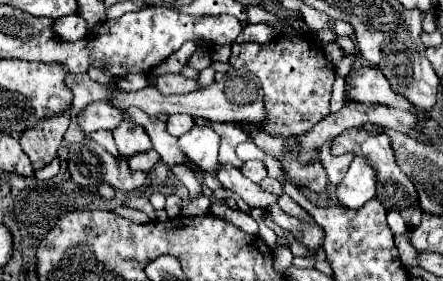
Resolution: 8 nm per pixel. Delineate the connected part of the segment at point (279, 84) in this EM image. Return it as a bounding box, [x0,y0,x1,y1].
[228,36,336,142]

